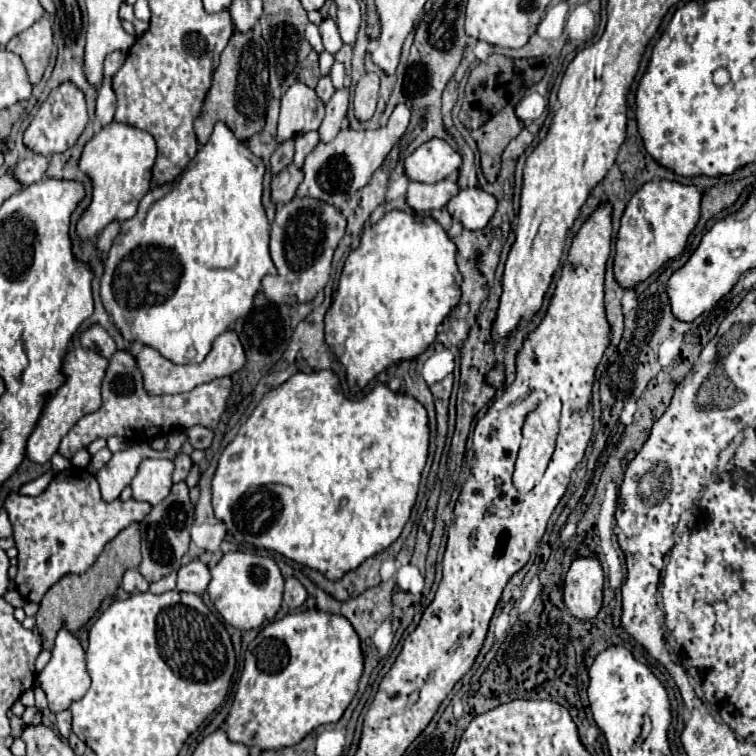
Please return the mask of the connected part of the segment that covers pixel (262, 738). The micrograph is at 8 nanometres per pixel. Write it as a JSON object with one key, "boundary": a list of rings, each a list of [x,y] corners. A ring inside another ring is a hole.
{"boundary":[[[306,610],[286,614],[280,620],[270,622],[260,630],[256,640],[246,650],[246,662],[238,680],[238,690],[226,718],[226,734],[232,742],[248,748],[282,750],[304,740],[314,728],[330,722],[338,722],[352,702],[358,680],[362,676],[362,652],[360,640],[350,622],[338,614],[326,614],[320,610]]]}

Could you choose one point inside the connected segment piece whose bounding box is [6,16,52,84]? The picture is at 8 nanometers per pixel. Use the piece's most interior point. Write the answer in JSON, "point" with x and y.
{"point":[34,45]}

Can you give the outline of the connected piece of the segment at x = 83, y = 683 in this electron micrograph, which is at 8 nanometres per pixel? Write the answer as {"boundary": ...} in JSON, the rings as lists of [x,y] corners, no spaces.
{"boundary":[[[62,628],[58,632],[56,644],[52,648],[52,658],[46,664],[46,668],[38,674],[38,680],[40,680],[42,690],[46,692],[48,708],[52,712],[60,712],[60,710],[70,708],[72,700],[82,698],[86,694],[86,690],[90,688],[90,676],[88,676],[88,670],[86,670],[86,654],[84,654],[84,648],[82,648],[80,640],[68,628]]]}

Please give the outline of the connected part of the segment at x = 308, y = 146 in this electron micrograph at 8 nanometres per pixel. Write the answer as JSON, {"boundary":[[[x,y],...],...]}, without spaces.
{"boundary":[[[316,130],[312,132],[302,132],[296,136],[296,154],[294,154],[294,164],[302,166],[304,158],[308,152],[312,152],[312,148],[320,142],[320,136]]]}

